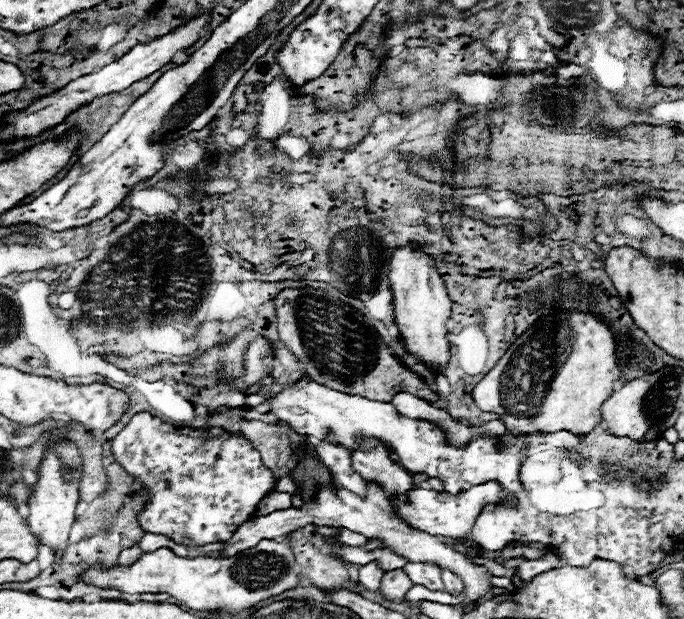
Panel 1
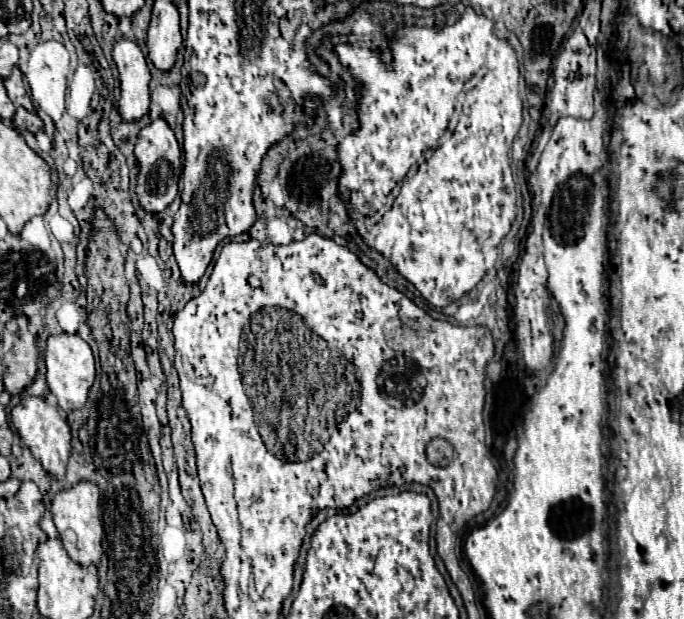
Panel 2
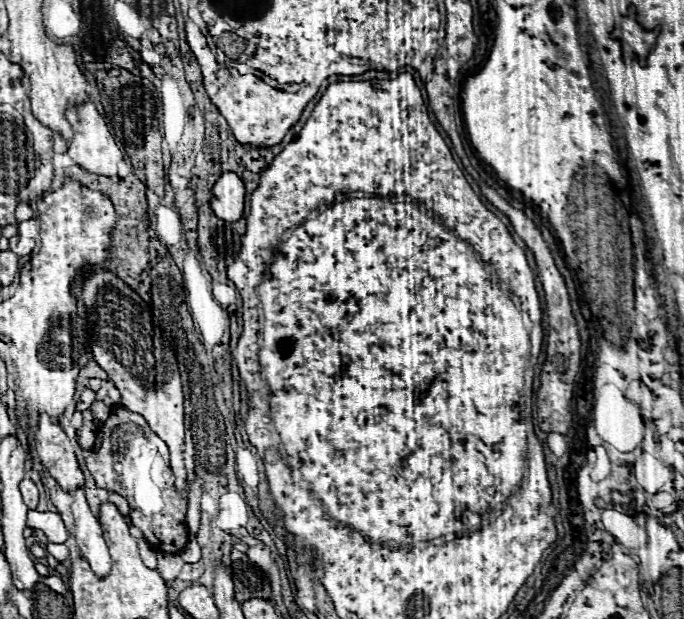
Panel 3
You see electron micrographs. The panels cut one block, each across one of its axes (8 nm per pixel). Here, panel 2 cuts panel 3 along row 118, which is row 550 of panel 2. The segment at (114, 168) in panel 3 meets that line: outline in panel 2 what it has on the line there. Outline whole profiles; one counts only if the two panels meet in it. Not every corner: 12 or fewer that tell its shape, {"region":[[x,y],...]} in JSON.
{"region":[[92,482],[58,492],[50,508],[80,566],[102,560],[100,492]]}

